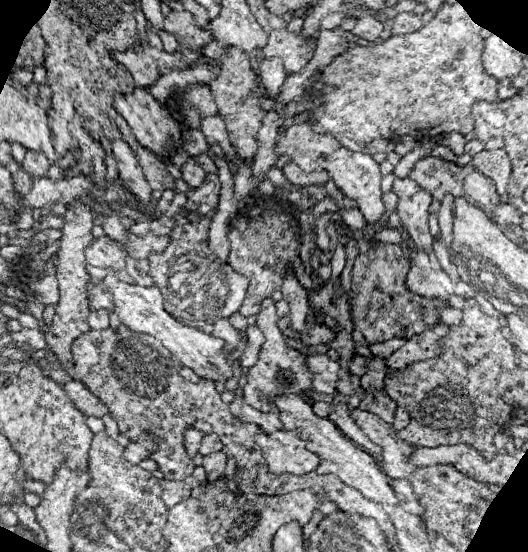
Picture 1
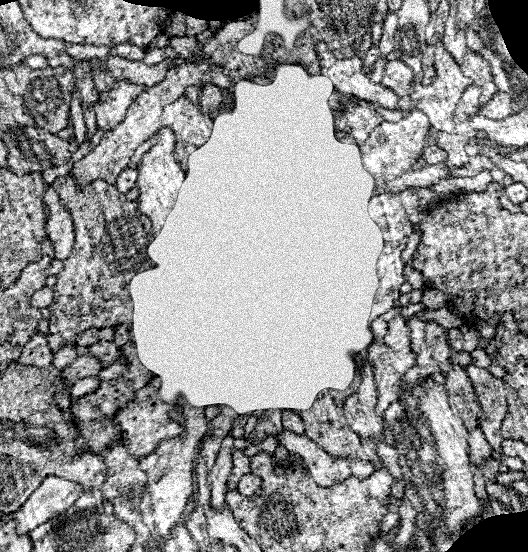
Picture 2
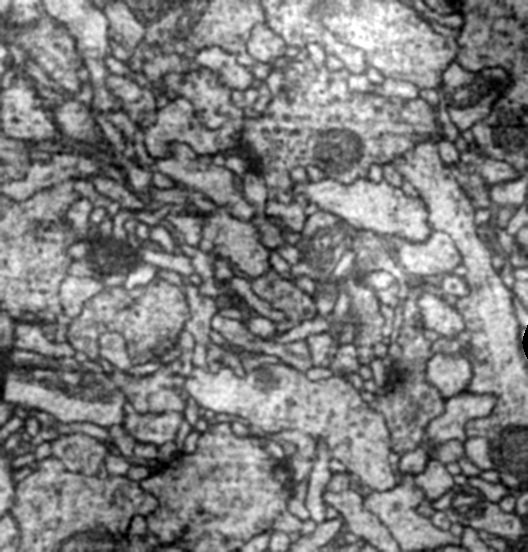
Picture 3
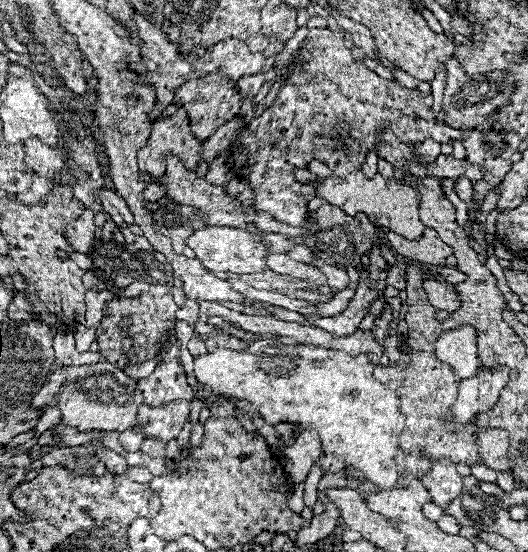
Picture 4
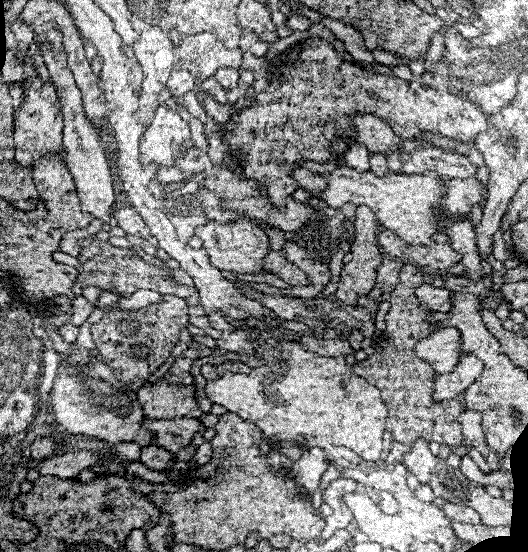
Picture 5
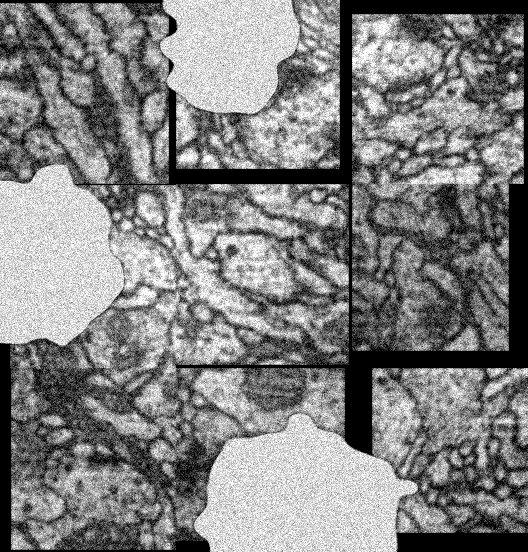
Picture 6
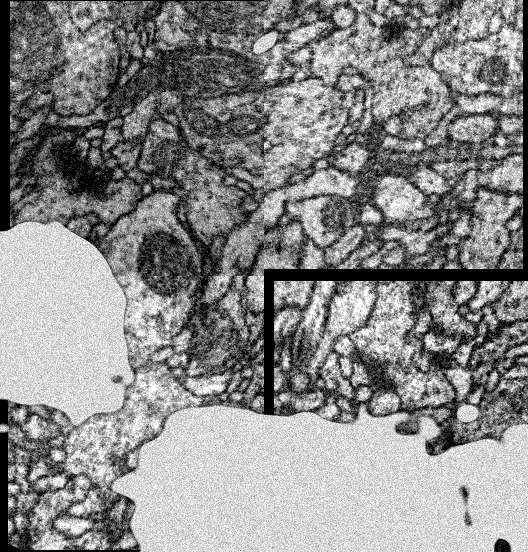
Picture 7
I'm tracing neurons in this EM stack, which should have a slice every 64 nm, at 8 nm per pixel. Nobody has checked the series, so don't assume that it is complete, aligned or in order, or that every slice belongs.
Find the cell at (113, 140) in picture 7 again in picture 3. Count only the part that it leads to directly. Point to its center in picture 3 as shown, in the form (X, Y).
(142, 451)

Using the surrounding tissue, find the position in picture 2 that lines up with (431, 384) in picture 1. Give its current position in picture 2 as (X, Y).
(290, 489)

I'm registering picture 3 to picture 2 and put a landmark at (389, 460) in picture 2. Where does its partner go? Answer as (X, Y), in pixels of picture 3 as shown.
(65, 349)

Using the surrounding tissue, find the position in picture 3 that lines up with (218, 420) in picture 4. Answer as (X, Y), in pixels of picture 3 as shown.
(217, 434)

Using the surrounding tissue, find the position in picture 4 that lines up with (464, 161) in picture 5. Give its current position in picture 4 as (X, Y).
(450, 162)

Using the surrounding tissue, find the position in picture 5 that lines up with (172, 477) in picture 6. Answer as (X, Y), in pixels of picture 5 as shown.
(169, 483)

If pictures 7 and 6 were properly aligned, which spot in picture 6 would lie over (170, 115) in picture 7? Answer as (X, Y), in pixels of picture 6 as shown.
(125, 391)

